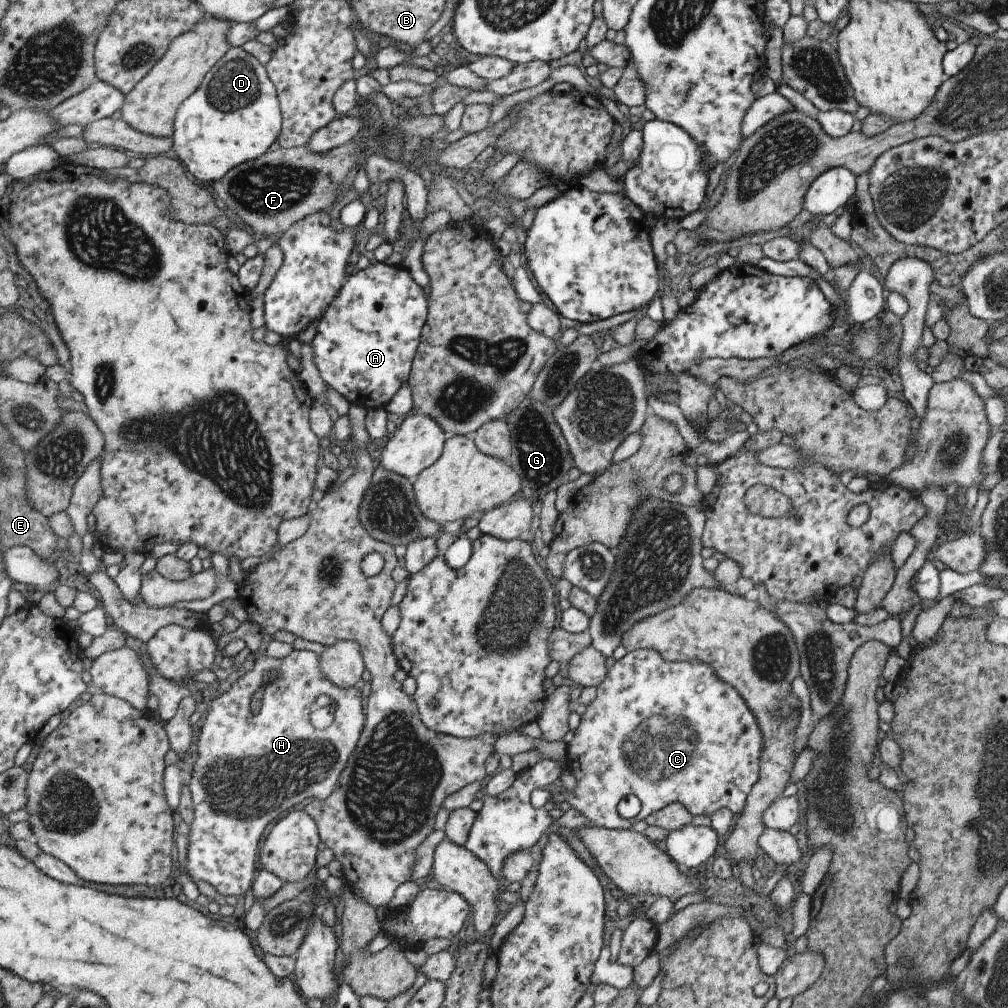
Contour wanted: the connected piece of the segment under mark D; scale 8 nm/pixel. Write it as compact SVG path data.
M232 47L202 79L198 90L179 104L171 136L174 156L181 160L197 182L214 182L228 170L254 160L266 153L281 131L281 108L274 83L267 75L267 67L242 47Z

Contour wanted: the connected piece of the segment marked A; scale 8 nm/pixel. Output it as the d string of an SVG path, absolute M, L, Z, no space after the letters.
M371 264L351 273L339 293L327 306L314 339L311 341L322 380L343 394L350 405L360 405L366 410L385 407L396 394L402 382L407 381L416 354L421 330L427 319L427 300L424 289L418 286L404 266Z

